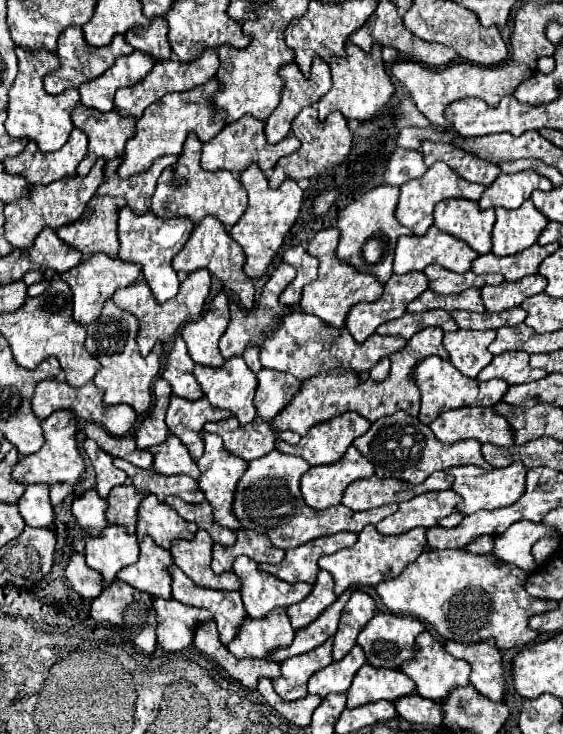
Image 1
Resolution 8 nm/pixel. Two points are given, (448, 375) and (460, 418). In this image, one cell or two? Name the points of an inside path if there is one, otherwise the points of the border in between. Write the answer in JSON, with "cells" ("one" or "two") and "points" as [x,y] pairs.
{"cells":"two","points":[[429,425],[433,421],[435,421],[435,419],[441,413],[444,413],[445,411],[460,409],[468,406],[492,406]]}

